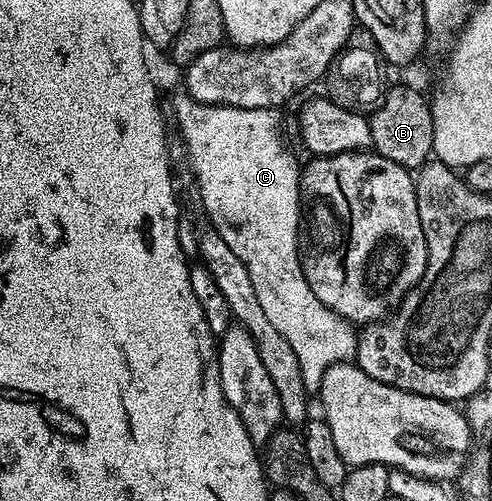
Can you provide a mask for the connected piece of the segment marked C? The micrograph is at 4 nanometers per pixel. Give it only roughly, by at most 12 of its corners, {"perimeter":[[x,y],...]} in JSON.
{"perimeter":[[173,96],[208,223],[306,393],[357,355],[297,253],[302,173],[274,109]]}

